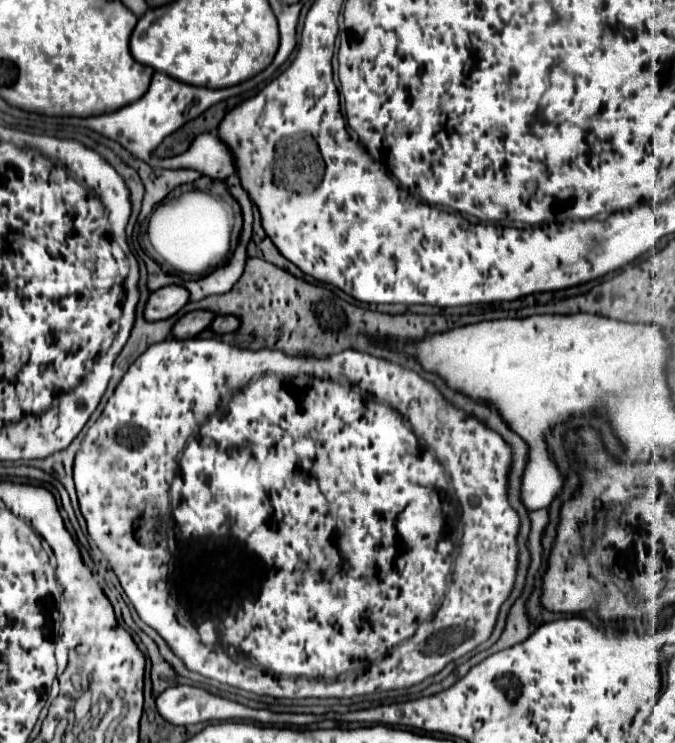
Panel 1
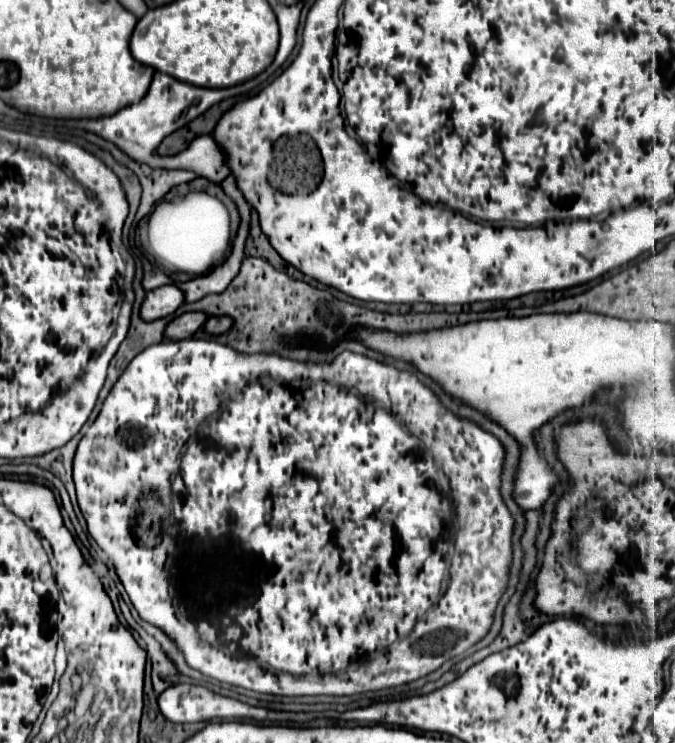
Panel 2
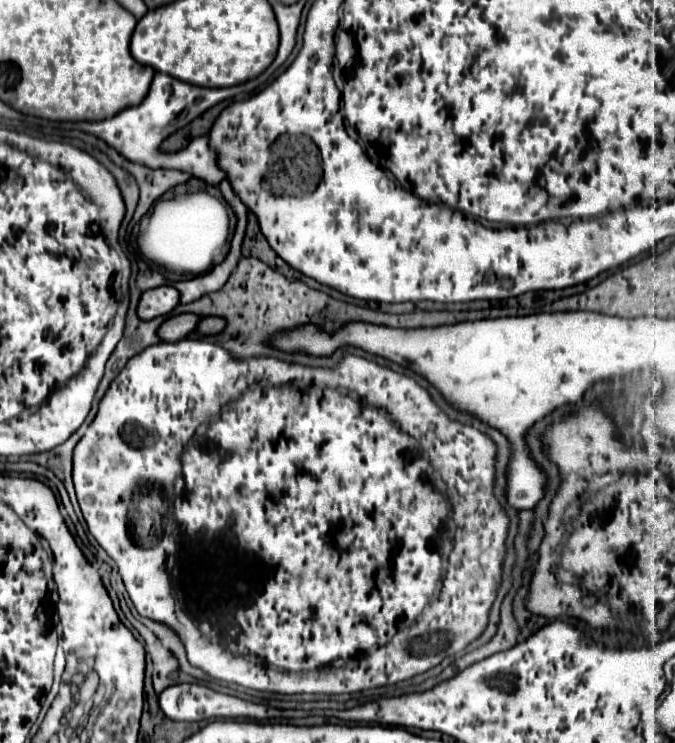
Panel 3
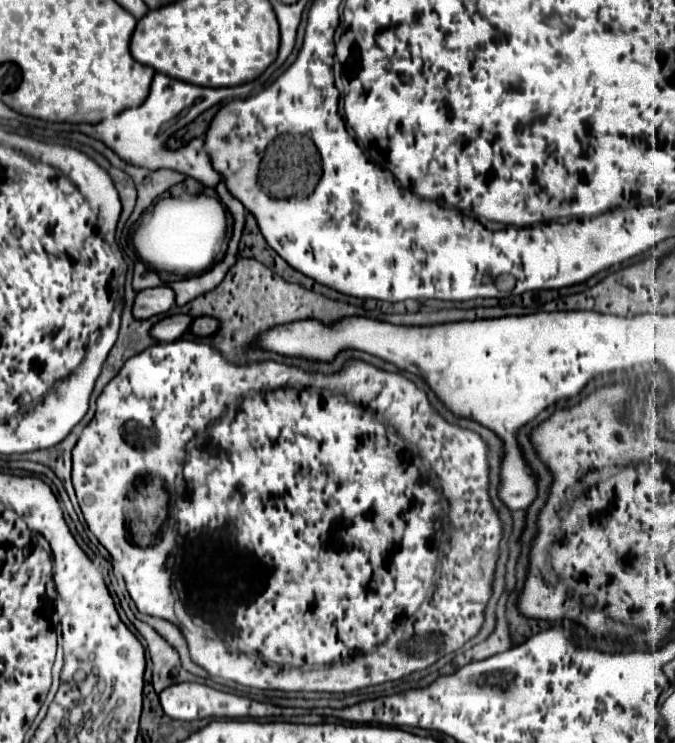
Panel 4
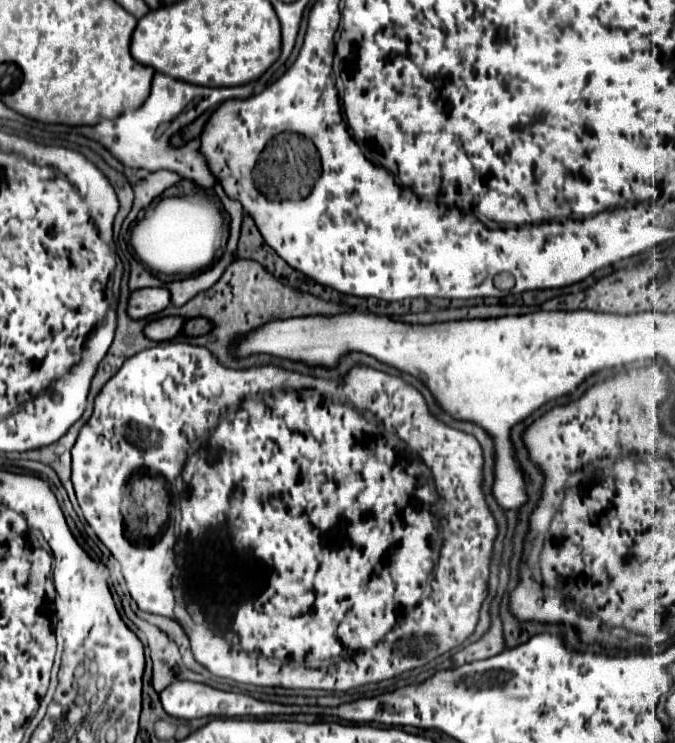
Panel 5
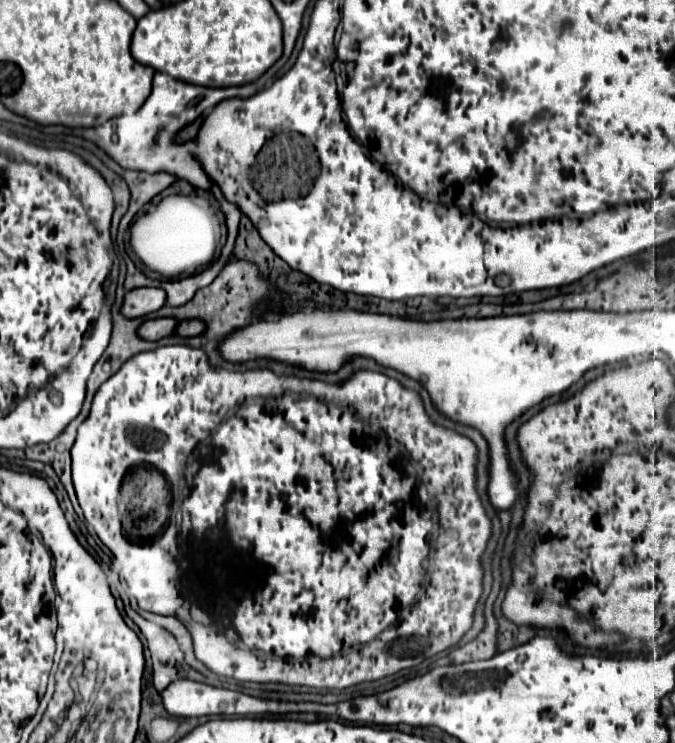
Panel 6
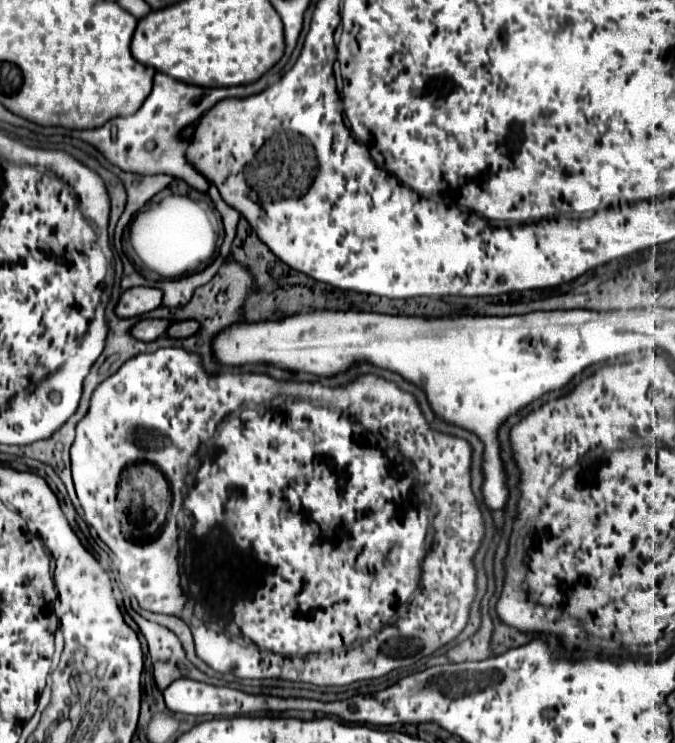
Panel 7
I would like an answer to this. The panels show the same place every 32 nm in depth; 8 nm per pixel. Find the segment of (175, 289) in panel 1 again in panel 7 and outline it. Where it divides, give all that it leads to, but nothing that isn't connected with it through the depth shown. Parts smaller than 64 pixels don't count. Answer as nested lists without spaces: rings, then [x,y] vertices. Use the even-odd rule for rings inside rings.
[[[130,288],[124,290],[118,304],[114,306],[116,316],[120,318],[136,318],[142,316],[154,308],[158,308],[162,304],[162,292],[156,288]]]

